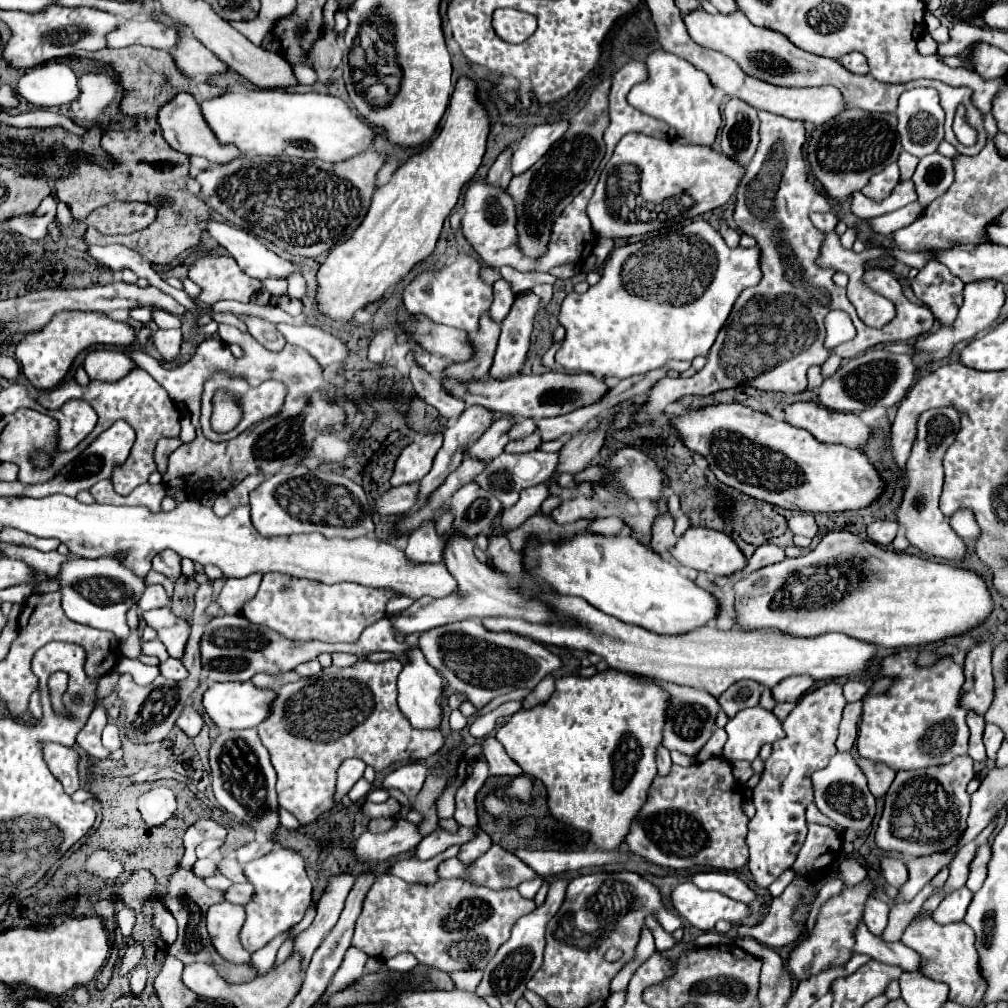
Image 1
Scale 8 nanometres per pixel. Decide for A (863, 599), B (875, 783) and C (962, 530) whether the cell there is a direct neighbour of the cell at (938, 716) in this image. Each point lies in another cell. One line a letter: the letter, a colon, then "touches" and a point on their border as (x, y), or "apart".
A: touches (908, 647)
B: touches (877, 760)
C: apart

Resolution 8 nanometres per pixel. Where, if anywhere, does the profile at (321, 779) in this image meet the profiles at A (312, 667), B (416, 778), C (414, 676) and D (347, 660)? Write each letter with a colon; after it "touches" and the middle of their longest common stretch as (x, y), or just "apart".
A: touches (305, 676)
B: touches (412, 761)
C: touches (400, 709)
D: touches (345, 666)

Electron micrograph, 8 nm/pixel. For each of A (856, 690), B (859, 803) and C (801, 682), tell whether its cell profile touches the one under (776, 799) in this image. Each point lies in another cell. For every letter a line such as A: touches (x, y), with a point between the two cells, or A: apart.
A: touches (843, 695)
B: touches (816, 771)
C: touches (804, 695)

